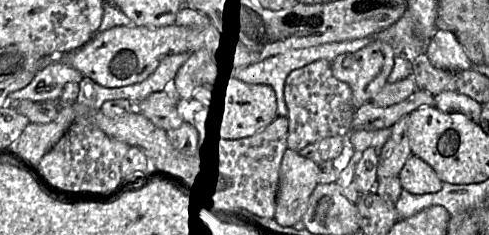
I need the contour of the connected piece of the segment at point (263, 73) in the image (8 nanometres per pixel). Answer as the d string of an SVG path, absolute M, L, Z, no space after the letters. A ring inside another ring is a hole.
M365 37L349 41L325 43L304 49L288 50L284 53L269 57L259 63L246 67L245 70L243 70L243 73L238 74L237 76L242 76L250 83L265 84L271 86L276 94L278 116L286 116L288 118L288 107L285 100L284 87L286 79L292 71L300 69L312 62L321 59L332 63L341 54L354 53L367 46L371 42L371 39L372 37Z

